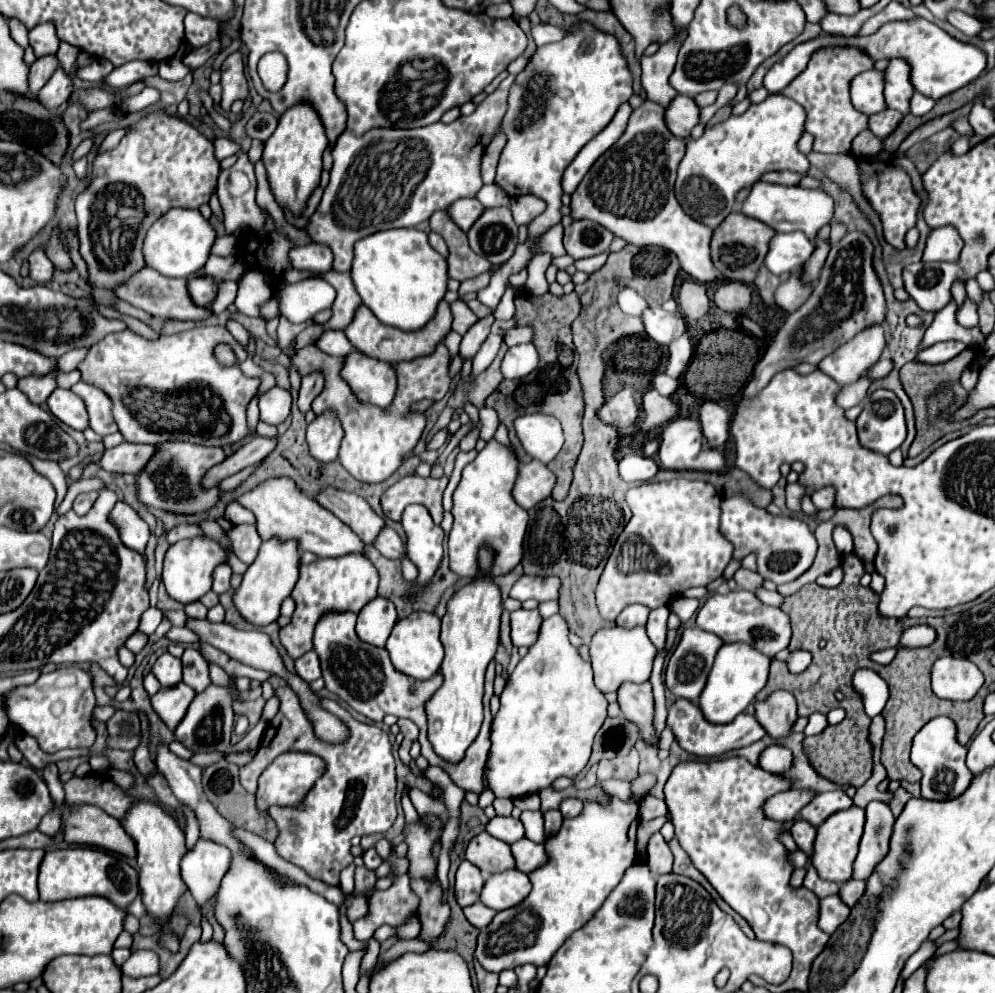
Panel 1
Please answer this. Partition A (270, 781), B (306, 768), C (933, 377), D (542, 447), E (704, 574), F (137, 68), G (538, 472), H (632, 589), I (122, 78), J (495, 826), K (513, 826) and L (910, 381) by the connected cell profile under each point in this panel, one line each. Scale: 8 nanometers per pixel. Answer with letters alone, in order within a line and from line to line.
A B
C L
D
E H
F I
G
J K

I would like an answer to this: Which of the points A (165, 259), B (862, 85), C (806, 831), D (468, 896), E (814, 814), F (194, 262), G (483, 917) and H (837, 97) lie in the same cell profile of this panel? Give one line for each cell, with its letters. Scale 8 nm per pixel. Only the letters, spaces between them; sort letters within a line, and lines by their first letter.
A F
B
C
D
E
G
H

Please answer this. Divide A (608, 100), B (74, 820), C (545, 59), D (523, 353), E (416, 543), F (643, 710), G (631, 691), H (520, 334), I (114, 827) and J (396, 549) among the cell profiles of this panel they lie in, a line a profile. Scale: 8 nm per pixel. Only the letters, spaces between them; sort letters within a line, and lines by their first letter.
A C
B I
D
E
F G
H
J

